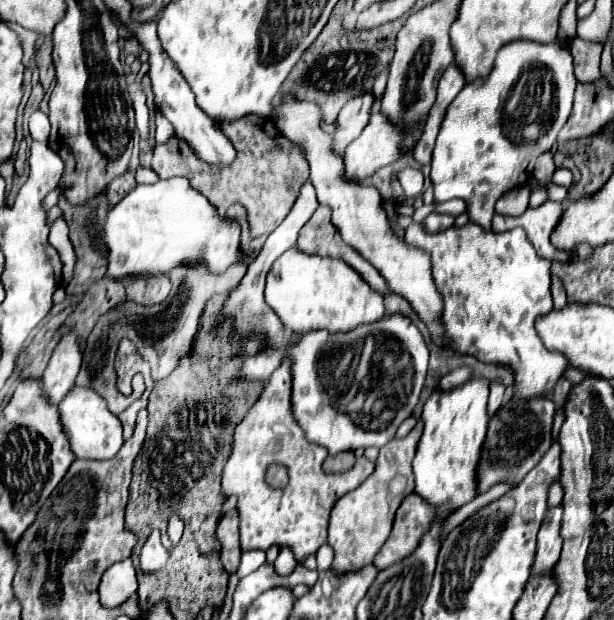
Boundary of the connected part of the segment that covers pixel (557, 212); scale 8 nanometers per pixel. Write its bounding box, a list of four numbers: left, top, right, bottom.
[493,200,571,262]

